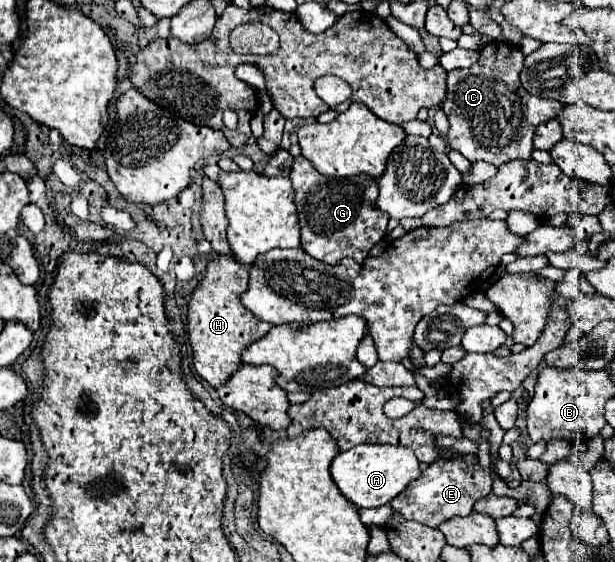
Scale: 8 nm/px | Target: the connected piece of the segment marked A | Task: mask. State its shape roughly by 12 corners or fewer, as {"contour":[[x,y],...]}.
{"contour":[[360,444],[330,474],[358,508],[378,508],[420,476],[404,446]]}

